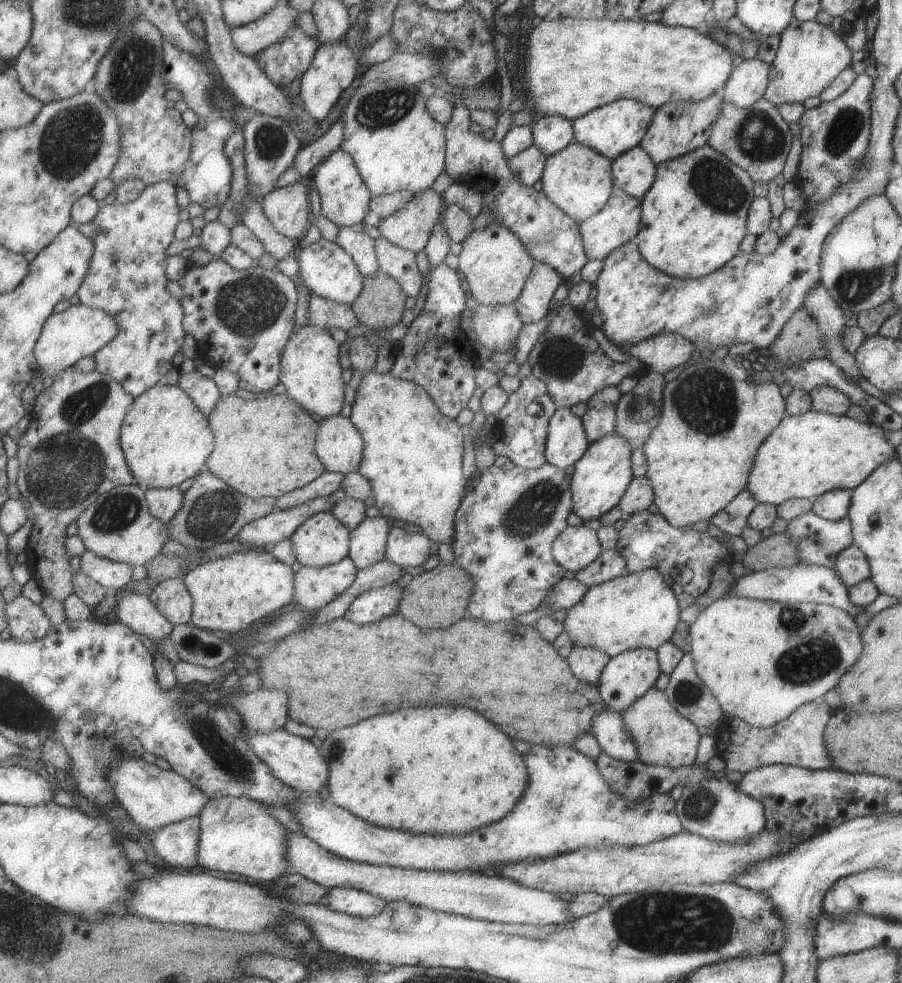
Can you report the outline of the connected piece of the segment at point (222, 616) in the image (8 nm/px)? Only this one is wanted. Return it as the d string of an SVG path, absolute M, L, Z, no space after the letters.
M251 550L212 558L185 574L184 581L194 598L193 624L222 635L243 634L251 624L295 605L296 572L272 552Z

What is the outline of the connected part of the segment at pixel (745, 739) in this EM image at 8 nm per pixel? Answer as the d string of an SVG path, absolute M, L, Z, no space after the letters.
M806 702L789 713L783 720L776 722L767 728L755 728L743 722L740 718L730 717L716 729L714 742L716 744L716 756L722 758L725 763L724 772L737 770L746 773L754 768L765 765L793 765L806 769L831 769L831 759L824 747L823 731L828 718L833 714L832 708L825 703L816 704Z

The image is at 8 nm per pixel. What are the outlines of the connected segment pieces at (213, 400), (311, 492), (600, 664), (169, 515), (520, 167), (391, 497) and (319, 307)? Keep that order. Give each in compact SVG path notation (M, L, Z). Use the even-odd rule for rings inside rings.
M199 370L180 374L178 385L184 388L193 400L196 400L197 406L207 416L213 412L217 403L222 399L221 390L215 384L215 380Z
M326 470L317 480L310 482L307 486L282 495L277 501L276 508L277 510L283 510L305 504L305 502L319 497L329 497L331 494L335 494L337 490L343 490L342 484L346 476L342 472Z
M575 647L568 658L568 663L577 678L590 685L597 685L601 671L609 659L609 656L599 649Z
M178 485L147 488L145 492L153 514L167 524L184 506L184 492Z
M537 144L527 150L509 158L509 168L513 169L513 176L517 176L525 186L533 186L537 180L543 178L548 156L541 152Z
M373 370L362 376L350 419L365 441L360 473L372 482L375 505L383 516L420 526L437 545L441 542L452 544L456 534L457 510L468 493L468 478L465 478L463 470L464 427L437 406L436 400L424 386L417 381L396 377L391 370L383 374Z
M312 295L309 308L310 312L307 314L309 322L324 331L341 328L348 332L355 326L362 324L352 305Z

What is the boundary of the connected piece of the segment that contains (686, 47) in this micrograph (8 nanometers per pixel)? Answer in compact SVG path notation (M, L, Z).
M555 19L543 21L535 28L528 30L528 50L524 56L524 81L527 89L527 96L530 96L531 107L540 115L561 115L572 121L580 119L588 114L594 108L612 103L617 99L639 100L641 104L647 104L649 108L657 108L667 102L687 101L697 102L720 91L721 86L725 84L732 67L730 66L730 50L721 46L712 37L707 34L697 32L689 27L669 27L661 23L646 22L645 20L633 21L629 19Z

